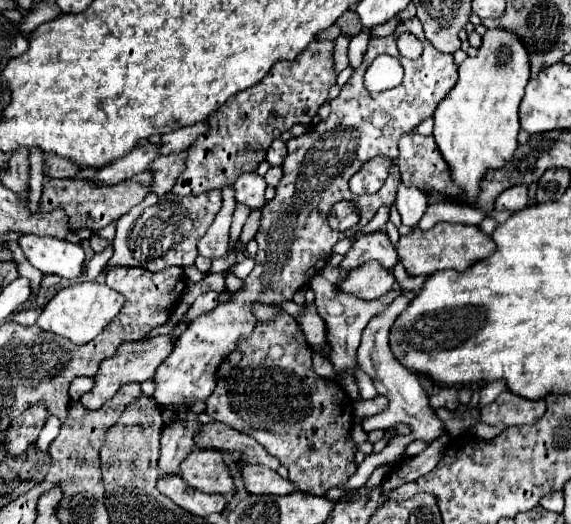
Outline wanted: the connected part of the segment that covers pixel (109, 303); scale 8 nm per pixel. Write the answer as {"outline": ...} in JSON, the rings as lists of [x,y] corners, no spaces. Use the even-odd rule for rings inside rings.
{"outline":[[[82,281],[82,283],[60,289],[44,307],[36,325],[42,327],[44,331],[50,331],[54,335],[74,341],[74,345],[86,345],[118,315],[124,301],[126,299],[122,297],[122,293],[110,289],[108,285],[102,285],[96,281],[92,281],[92,283]]]}

